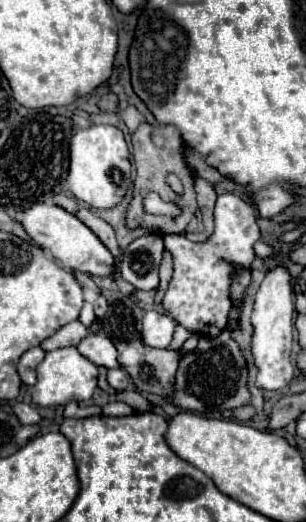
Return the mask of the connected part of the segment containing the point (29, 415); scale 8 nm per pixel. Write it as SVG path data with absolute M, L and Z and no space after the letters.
M16 403L16 417L20 423L40 423L42 419L40 413L26 403Z

